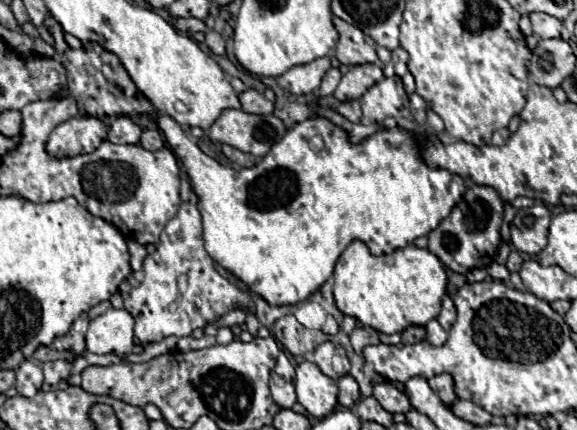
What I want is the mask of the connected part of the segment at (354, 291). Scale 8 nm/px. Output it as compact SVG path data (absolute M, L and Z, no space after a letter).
M352 241L334 269L336 307L344 315L356 317L362 325L388 335L402 333L412 325L424 327L430 319L436 319L442 309L446 285L448 277L440 259L416 245L376 257L362 241Z

